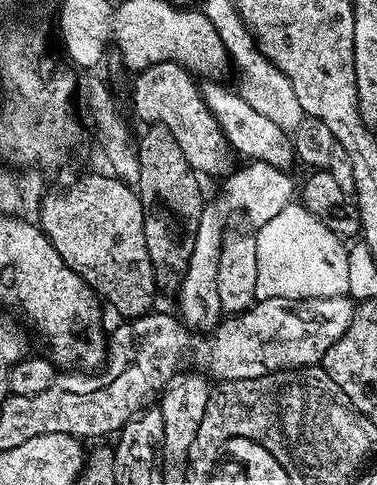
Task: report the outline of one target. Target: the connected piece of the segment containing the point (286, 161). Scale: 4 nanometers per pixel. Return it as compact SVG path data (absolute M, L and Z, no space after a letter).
M207 78L200 83L200 92L203 101L209 106L218 125L221 126L223 136L226 138L232 151L237 150L243 154L244 159L267 162L278 169L288 171L294 165L295 148L294 139L275 122L261 114L258 107L244 95L229 92L228 88L219 84L218 79Z

